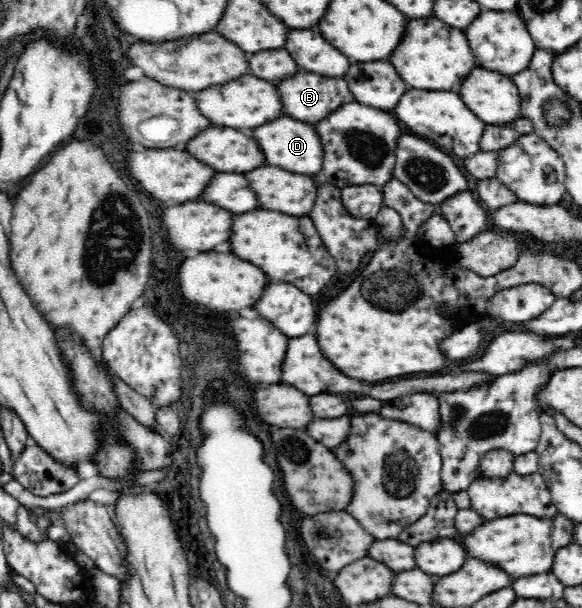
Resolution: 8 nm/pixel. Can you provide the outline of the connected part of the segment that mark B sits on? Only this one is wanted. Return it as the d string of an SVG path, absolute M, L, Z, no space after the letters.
M298 72L296 76L282 80L278 84L278 94L280 94L280 100L282 100L284 114L290 116L290 118L302 120L302 122L318 122L324 116L328 116L330 112L334 112L336 108L340 108L342 104L354 102L354 96L348 90L346 80L326 78L326 76L318 76L318 74L310 74L310 72L308 74Z

